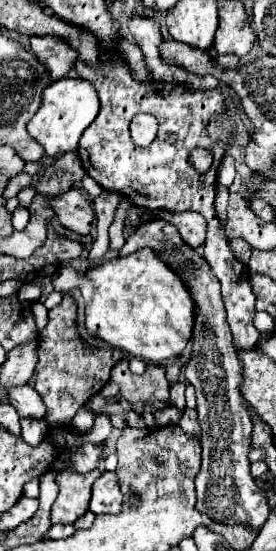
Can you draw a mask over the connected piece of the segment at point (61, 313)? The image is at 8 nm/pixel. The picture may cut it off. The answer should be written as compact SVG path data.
M67 294L63 296L59 306L49 310L49 324L39 334L37 342L39 342L39 362L37 362L37 370L35 370L35 390L39 392L43 404L47 406L47 418L45 420L47 420L49 426L69 424L73 420L73 416L77 414L77 410L81 410L95 394L99 394L99 390L103 390L103 386L109 382L111 368L119 360L125 358L125 354L121 350L99 348L99 346L85 348L81 344L81 336L77 332L77 302L71 296L67 296Z

